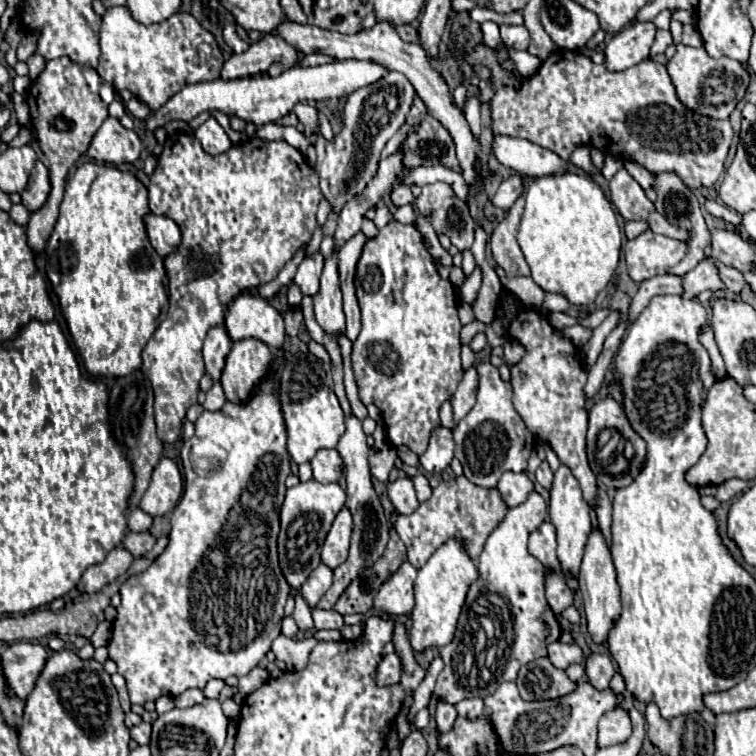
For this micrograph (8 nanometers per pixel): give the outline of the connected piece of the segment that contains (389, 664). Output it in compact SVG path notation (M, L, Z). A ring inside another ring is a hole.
M397 651L385 655L381 659L381 667L377 667L377 683L381 685L395 685L401 679L401 657Z

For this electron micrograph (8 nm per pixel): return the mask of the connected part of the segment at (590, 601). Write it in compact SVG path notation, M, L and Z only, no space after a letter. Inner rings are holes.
M595 527L587 537L583 561L579 567L579 585L581 585L581 593L583 593L583 601L585 601L585 615L587 615L589 633L597 643L601 643L607 639L607 633L609 633L609 627L613 625L613 619L617 619L617 611L621 609L621 603L619 603L617 571L615 571L615 565L611 559L609 545L607 545L599 527Z

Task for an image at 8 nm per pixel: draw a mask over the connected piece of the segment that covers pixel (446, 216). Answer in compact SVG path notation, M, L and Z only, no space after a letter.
M447 183L423 185L423 191L415 201L415 209L429 215L435 231L449 235L451 243L459 251L467 251L471 247L475 221L469 215L469 207L455 197Z

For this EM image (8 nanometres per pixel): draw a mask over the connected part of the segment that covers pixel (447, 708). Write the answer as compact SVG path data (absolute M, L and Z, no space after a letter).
M437 703L437 711L435 711L435 721L437 721L437 733L449 733L453 729L453 723L457 719L457 711L455 705L449 703Z

